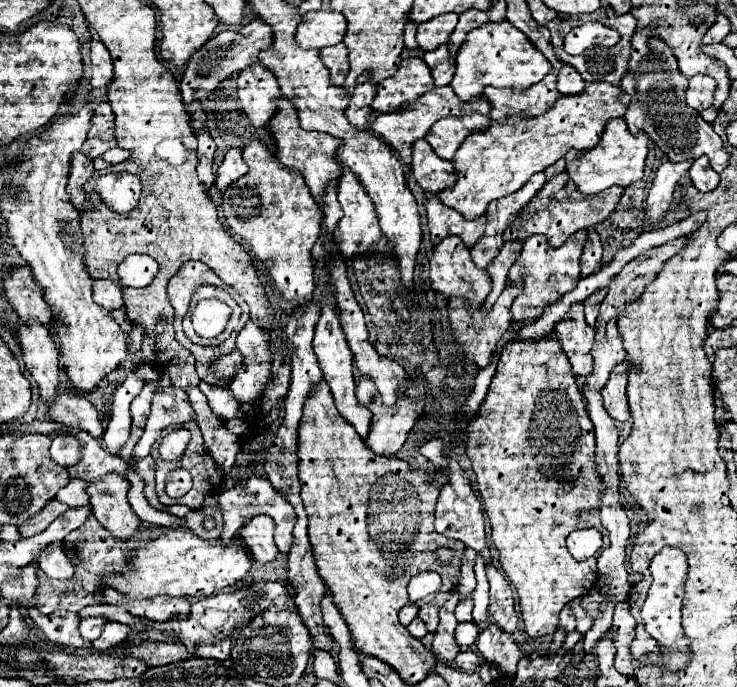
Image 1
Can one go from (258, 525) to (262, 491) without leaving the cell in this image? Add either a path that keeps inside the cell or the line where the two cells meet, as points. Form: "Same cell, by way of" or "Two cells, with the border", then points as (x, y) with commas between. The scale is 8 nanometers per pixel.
Two cells, with the border (238, 536), (238, 531), (244, 526), (246, 521), (250, 520), (250, 517), (266, 514), (270, 516), (270, 519), (273, 519), (275, 544), (281, 554)

